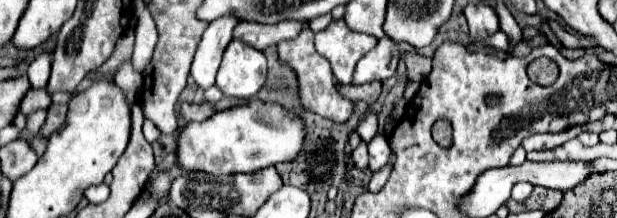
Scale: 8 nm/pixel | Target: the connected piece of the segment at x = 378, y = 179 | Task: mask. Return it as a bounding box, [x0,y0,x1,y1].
[368,152,396,193]

